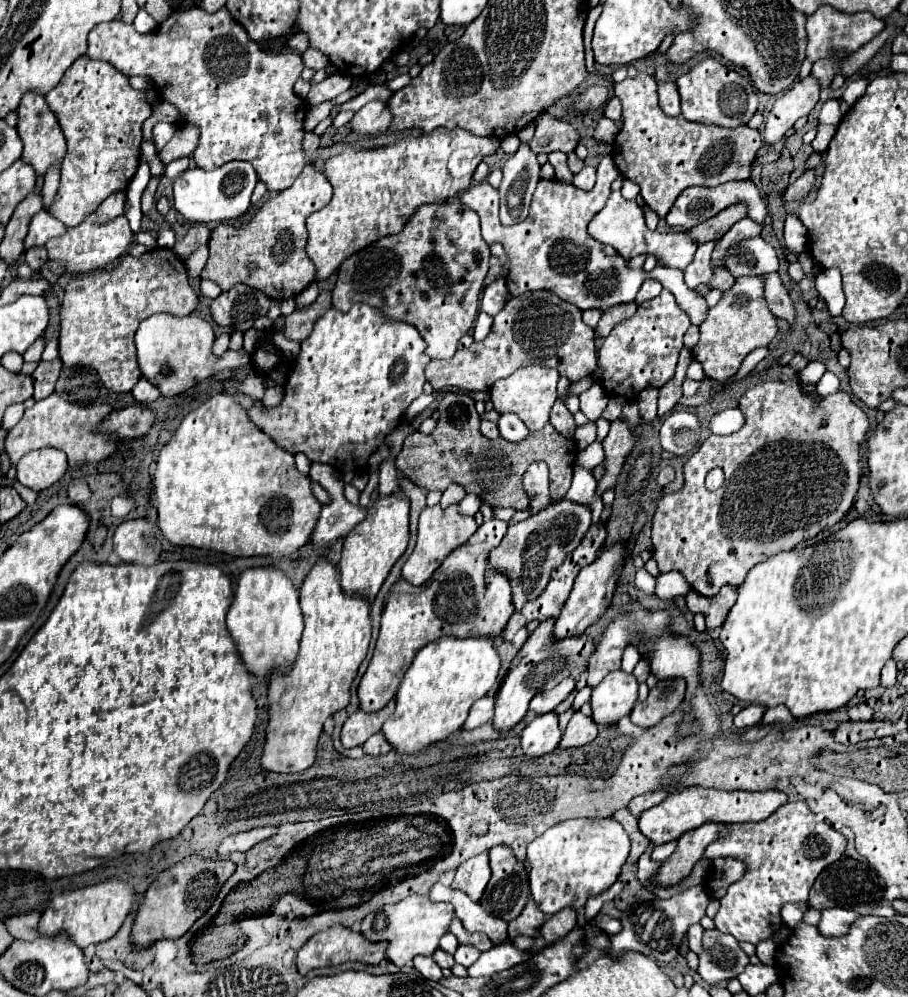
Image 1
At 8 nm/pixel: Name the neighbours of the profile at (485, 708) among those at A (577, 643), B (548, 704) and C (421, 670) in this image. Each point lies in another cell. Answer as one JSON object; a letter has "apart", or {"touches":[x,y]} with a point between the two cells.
{"A":{"touches":[493,709]},"B":"apart","C":{"touches":[470,709]}}

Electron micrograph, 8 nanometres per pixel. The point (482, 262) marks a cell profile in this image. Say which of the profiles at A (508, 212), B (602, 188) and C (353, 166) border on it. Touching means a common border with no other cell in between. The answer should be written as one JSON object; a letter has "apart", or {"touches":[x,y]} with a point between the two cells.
{"A":"apart","B":{"touches":[478,217]},"C":{"touches":[380,237]}}

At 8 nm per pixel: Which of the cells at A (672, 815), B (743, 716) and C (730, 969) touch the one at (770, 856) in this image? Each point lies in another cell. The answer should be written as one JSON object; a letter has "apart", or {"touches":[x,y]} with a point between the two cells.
{"A":{"touches":[760,819]},"B":"apart","C":{"touches":[727,933]}}

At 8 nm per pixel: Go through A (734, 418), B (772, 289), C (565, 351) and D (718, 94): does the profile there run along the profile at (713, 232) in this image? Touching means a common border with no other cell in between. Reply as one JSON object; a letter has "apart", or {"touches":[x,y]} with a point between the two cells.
{"A":"apart","B":"apart","C":"apart","D":"apart"}

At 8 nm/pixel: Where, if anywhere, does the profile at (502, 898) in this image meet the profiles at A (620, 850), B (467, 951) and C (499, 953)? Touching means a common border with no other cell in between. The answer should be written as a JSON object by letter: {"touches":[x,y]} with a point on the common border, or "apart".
{"A":{"touches":[528,879]},"B":"apart","C":"apart"}

